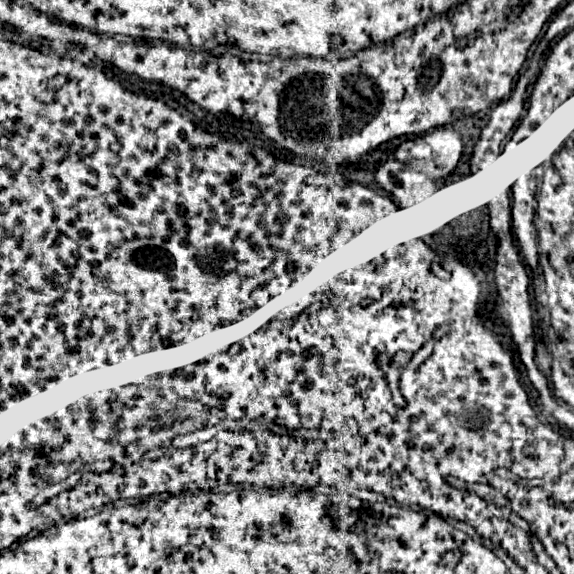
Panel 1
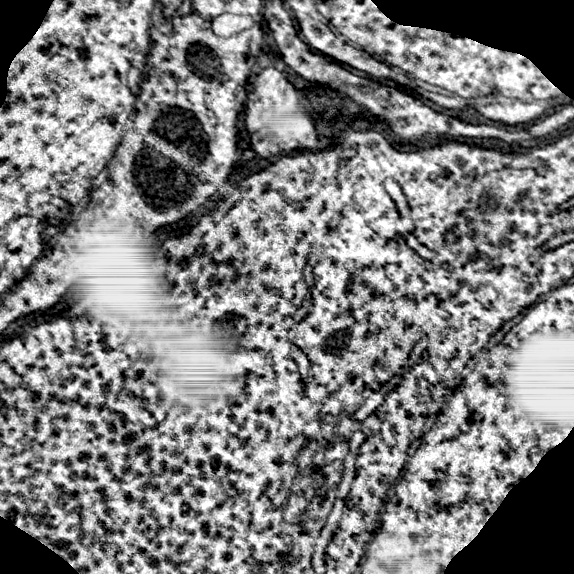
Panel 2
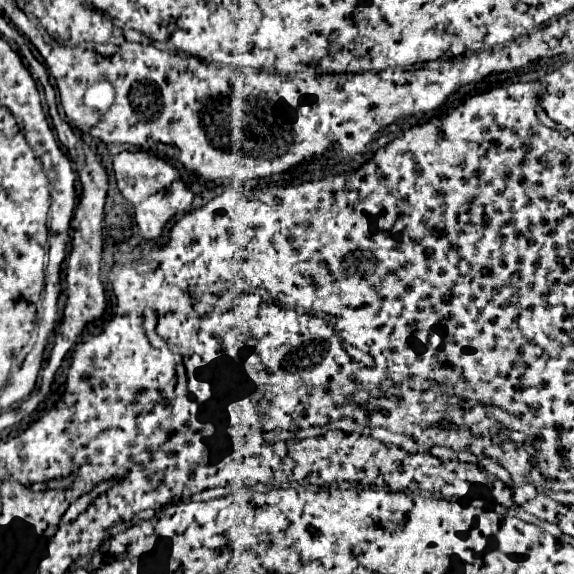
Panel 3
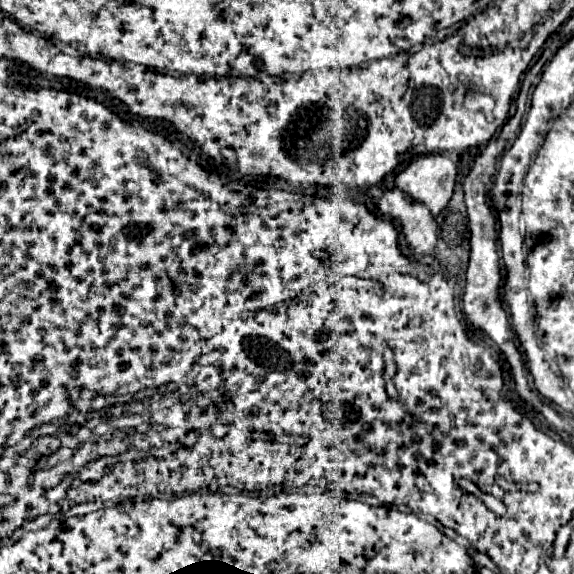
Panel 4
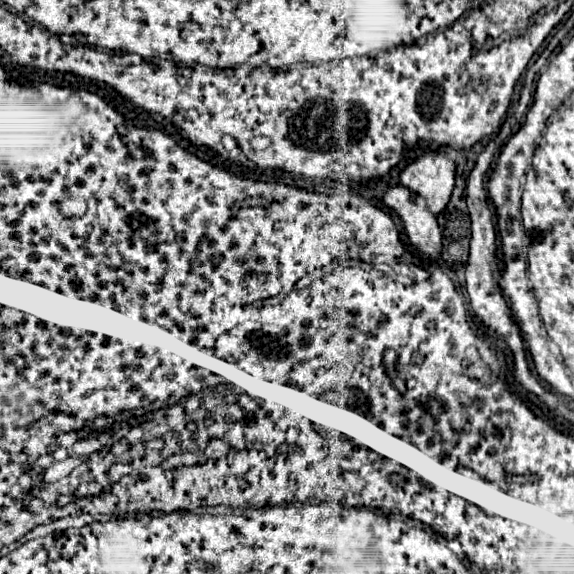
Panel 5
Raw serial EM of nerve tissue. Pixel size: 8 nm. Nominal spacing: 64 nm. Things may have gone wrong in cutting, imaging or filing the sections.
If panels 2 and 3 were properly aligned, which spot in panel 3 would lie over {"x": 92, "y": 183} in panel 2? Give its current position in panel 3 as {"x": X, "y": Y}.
{"x": 306, "y": 67}

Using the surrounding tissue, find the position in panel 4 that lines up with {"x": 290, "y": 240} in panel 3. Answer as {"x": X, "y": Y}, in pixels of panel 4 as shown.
{"x": 283, "y": 240}

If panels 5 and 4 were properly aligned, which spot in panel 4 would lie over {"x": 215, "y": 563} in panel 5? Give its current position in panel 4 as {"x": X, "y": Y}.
{"x": 222, "y": 547}

